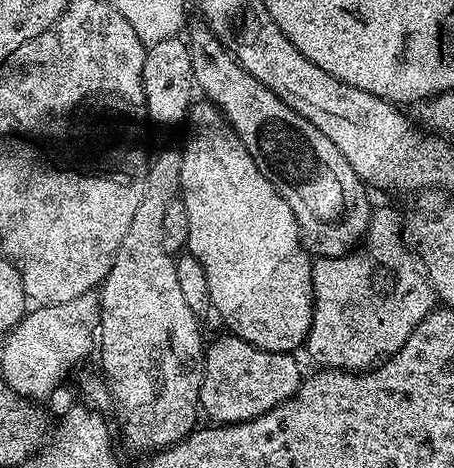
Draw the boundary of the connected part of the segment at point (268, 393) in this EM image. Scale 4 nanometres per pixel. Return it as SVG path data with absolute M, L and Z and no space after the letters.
M227 334L205 348L206 360L202 363L202 384L198 406L211 424L243 423L260 417L276 405L298 392L304 371L298 368L293 354L284 351L265 351L248 341Z

